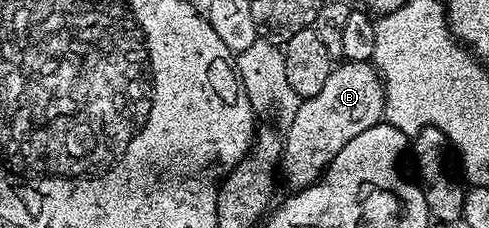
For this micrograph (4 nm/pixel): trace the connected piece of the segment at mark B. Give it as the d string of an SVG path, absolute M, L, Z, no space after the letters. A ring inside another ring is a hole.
M342 62L331 67L324 90L301 101L295 116L284 132L284 168L294 190L315 184L326 167L368 126L383 123L386 111L386 90L377 68L370 62Z

